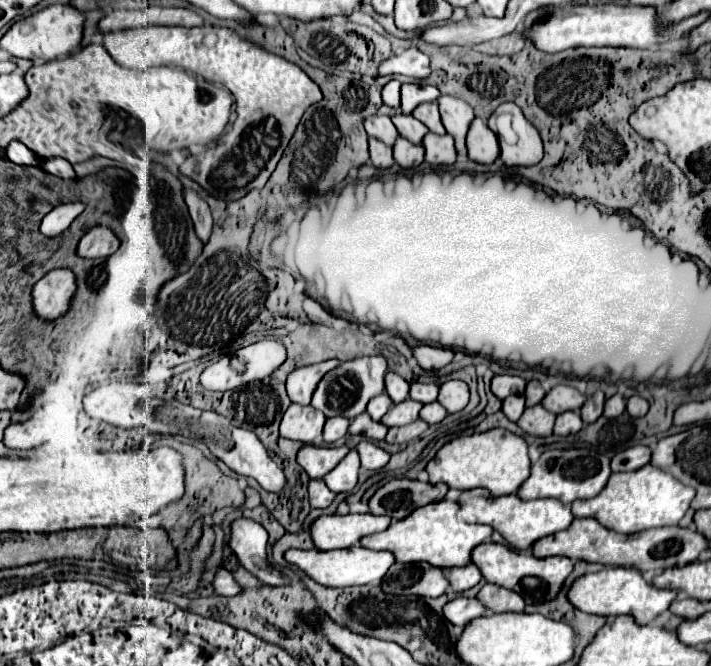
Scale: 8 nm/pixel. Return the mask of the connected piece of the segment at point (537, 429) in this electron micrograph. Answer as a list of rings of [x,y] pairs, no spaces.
[[[541,404],[531,406],[523,412],[521,420],[517,424],[523,428],[523,432],[533,434],[533,436],[551,436],[553,426],[555,426],[555,414],[545,410]]]

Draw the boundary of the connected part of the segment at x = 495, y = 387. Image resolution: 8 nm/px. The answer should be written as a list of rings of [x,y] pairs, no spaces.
[[[493,376],[491,380],[491,392],[499,400],[505,400],[511,394],[523,394],[525,386],[527,386],[527,380],[521,376]]]

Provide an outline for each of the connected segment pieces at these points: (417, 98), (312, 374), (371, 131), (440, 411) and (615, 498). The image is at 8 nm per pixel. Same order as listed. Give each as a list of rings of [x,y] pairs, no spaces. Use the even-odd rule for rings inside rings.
[[[403,84],[401,86],[401,110],[411,114],[419,104],[439,98],[439,90],[429,84]]]
[[[327,360],[327,362],[319,362],[313,366],[303,366],[303,368],[293,370],[287,380],[287,394],[291,402],[307,406],[311,402],[311,394],[317,388],[319,380],[337,366],[339,366],[339,360]]]
[[[379,114],[365,118],[365,130],[367,130],[369,136],[379,136],[379,140],[383,140],[389,146],[393,146],[397,136],[399,136],[391,118],[389,116],[379,116]]]
[[[431,402],[431,404],[423,406],[423,410],[421,410],[421,418],[423,418],[427,424],[437,424],[437,422],[441,422],[445,416],[447,416],[447,410],[445,410],[439,402]]]
[[[647,464],[645,468],[639,468],[635,472],[613,474],[601,494],[589,500],[577,500],[571,504],[571,508],[577,518],[599,518],[603,524],[607,524],[607,528],[613,528],[615,532],[635,534],[649,528],[679,524],[693,498],[695,488],[683,484],[663,468]]]

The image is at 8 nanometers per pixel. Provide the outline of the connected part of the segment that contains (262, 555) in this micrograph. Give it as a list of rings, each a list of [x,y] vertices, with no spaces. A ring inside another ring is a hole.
[[[241,518],[233,522],[233,536],[231,536],[231,548],[237,554],[239,562],[257,576],[267,586],[283,586],[289,584],[289,578],[283,576],[279,570],[275,570],[267,562],[267,530],[247,518]]]

